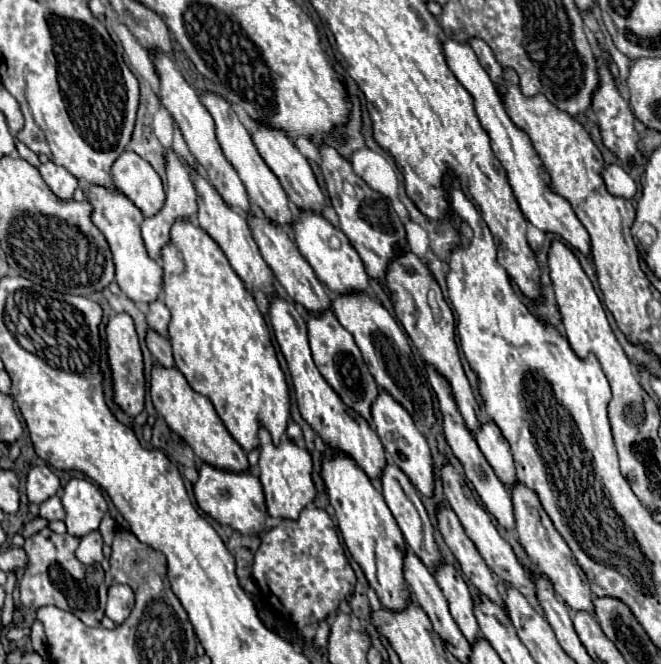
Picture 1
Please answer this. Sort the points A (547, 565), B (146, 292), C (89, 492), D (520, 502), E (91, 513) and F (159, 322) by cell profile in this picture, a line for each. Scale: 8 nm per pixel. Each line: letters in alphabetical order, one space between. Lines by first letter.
A D
B
C E
F

